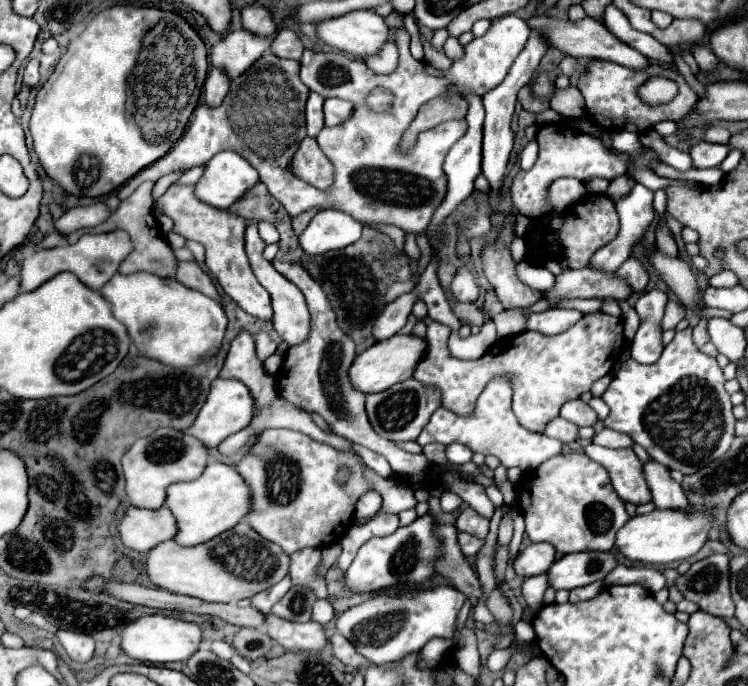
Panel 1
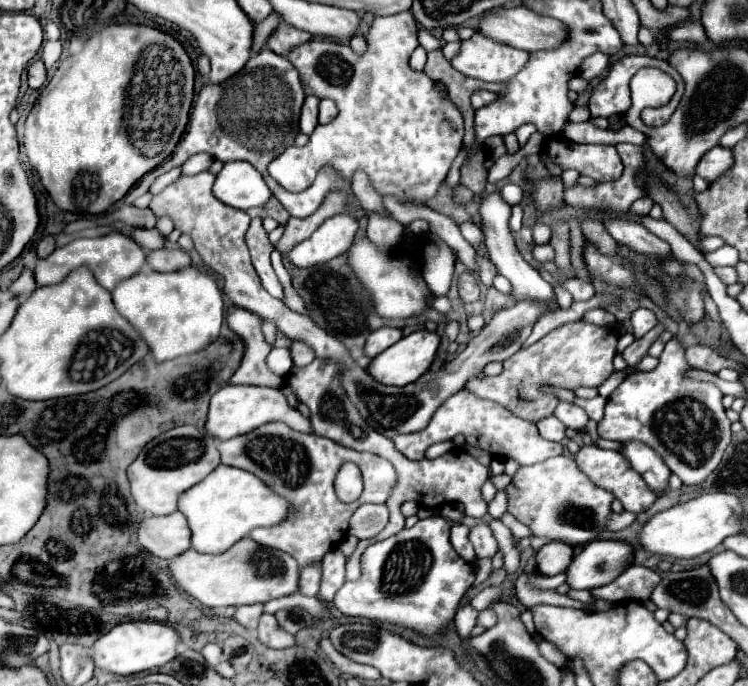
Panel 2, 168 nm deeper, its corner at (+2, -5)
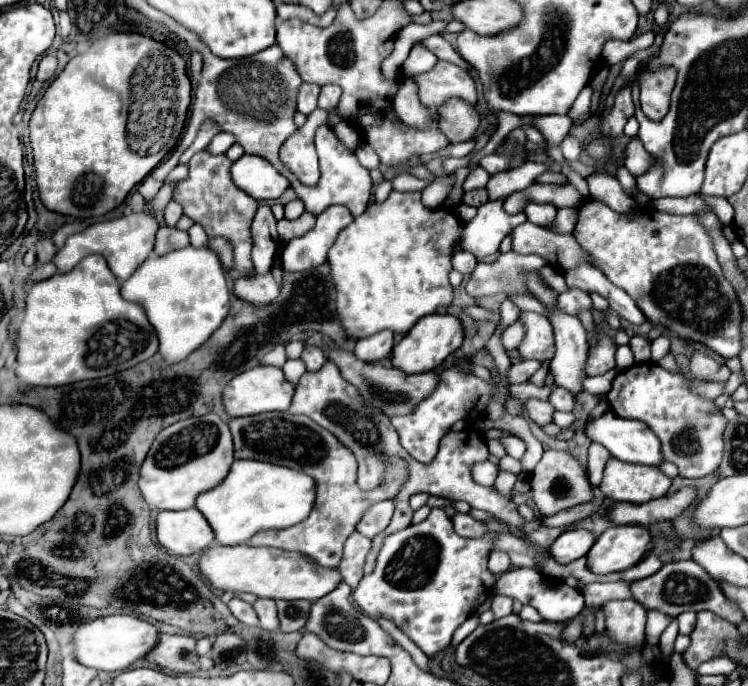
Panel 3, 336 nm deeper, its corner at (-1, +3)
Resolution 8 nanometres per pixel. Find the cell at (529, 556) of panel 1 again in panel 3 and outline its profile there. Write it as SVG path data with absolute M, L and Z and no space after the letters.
M568 529L554 541L550 553L554 555L554 559L558 559L558 563L570 563L574 559L584 557L594 543L596 543L596 535L592 531Z

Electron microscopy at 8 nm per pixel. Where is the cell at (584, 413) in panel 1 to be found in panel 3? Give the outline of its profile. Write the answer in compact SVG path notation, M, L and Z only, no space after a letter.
M562 387L552 389L548 403L552 403L552 407L558 409L558 411L572 411L574 405L576 405L574 397L570 397L570 393L566 393L566 389L562 389Z

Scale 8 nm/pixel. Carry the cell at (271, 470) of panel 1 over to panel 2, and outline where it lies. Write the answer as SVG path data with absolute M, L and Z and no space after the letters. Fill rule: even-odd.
M267 423L251 433L221 441L217 447L221 453L221 463L253 473L289 503L287 519L273 527L257 527L249 533L249 537L255 539L259 545L281 549L293 555L295 561L299 561L299 567L321 561L323 555L331 547L335 549L347 535L349 517L353 515L353 511L363 503L385 503L391 485L395 485L395 469L387 459L373 453L351 451L319 435L293 431L285 423ZM345 461L353 461L361 469L365 483L361 497L349 505L341 503L333 491L335 473Z

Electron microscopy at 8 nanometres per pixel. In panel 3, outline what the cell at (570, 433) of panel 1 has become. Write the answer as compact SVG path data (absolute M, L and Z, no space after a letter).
M528 399L528 401L524 403L524 411L526 411L528 419L532 419L532 421L538 423L538 425L552 423L554 407L552 407L548 401L542 401L542 399Z

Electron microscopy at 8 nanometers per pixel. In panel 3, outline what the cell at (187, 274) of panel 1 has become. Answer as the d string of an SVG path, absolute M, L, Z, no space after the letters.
M160 227L158 233L156 233L156 247L154 247L154 253L156 255L166 255L174 249L182 249L190 245L188 241L188 233L186 231L180 231L176 227Z

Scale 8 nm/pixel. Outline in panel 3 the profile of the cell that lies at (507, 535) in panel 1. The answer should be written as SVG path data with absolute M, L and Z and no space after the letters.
M494 551L490 555L490 561L488 561L488 569L494 571L496 575L502 575L504 571L508 571L512 565L510 565L510 557L504 553L504 551Z

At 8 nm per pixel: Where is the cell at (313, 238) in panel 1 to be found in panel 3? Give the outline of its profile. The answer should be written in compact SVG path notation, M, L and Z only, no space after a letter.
M332 205L330 209L318 215L316 225L302 237L296 237L286 243L280 265L282 271L306 271L326 263L328 249L334 245L338 233L352 221L352 215L342 205Z

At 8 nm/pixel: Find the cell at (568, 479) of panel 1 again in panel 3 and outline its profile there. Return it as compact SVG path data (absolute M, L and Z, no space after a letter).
M546 451L536 469L530 473L530 485L534 501L544 515L554 515L562 509L574 507L576 503L586 503L592 499L592 487L584 469L570 453L564 451Z

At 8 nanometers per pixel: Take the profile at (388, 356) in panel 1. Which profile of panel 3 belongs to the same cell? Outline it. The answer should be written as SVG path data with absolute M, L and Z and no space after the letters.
M434 313L434 315L426 315L422 317L402 339L400 343L394 347L392 351L392 363L396 369L402 369L404 373L426 373L426 371L434 371L438 369L444 359L454 353L456 349L460 349L464 341L464 325L460 319L444 313Z

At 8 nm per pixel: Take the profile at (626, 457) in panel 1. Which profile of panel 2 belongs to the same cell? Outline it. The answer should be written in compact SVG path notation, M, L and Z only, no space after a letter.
M585 445L585 447L581 447L581 451L575 455L575 461L577 461L579 469L581 469L585 475L589 475L589 479L591 479L595 485L599 485L599 487L603 487L603 489L609 489L609 491L615 495L615 499L619 499L619 501L623 503L625 511L641 513L641 511L649 509L649 507L655 503L655 499L657 499L655 493L651 493L651 491L647 489L647 485L645 485L645 481L639 477L639 473L633 471L631 465L629 465L629 461L627 461L621 453L617 453L617 451L607 451L607 449L601 449L601 447L597 447L597 445L591 445L591 447Z

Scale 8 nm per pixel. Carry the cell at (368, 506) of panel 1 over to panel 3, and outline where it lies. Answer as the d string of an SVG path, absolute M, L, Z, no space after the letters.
M390 499L372 505L372 507L364 513L362 521L358 523L358 533L362 533L362 535L368 537L368 539L376 537L378 533L382 533L382 531L388 527L388 523L390 523L390 519L392 519L392 513L394 513L394 503L392 503Z

